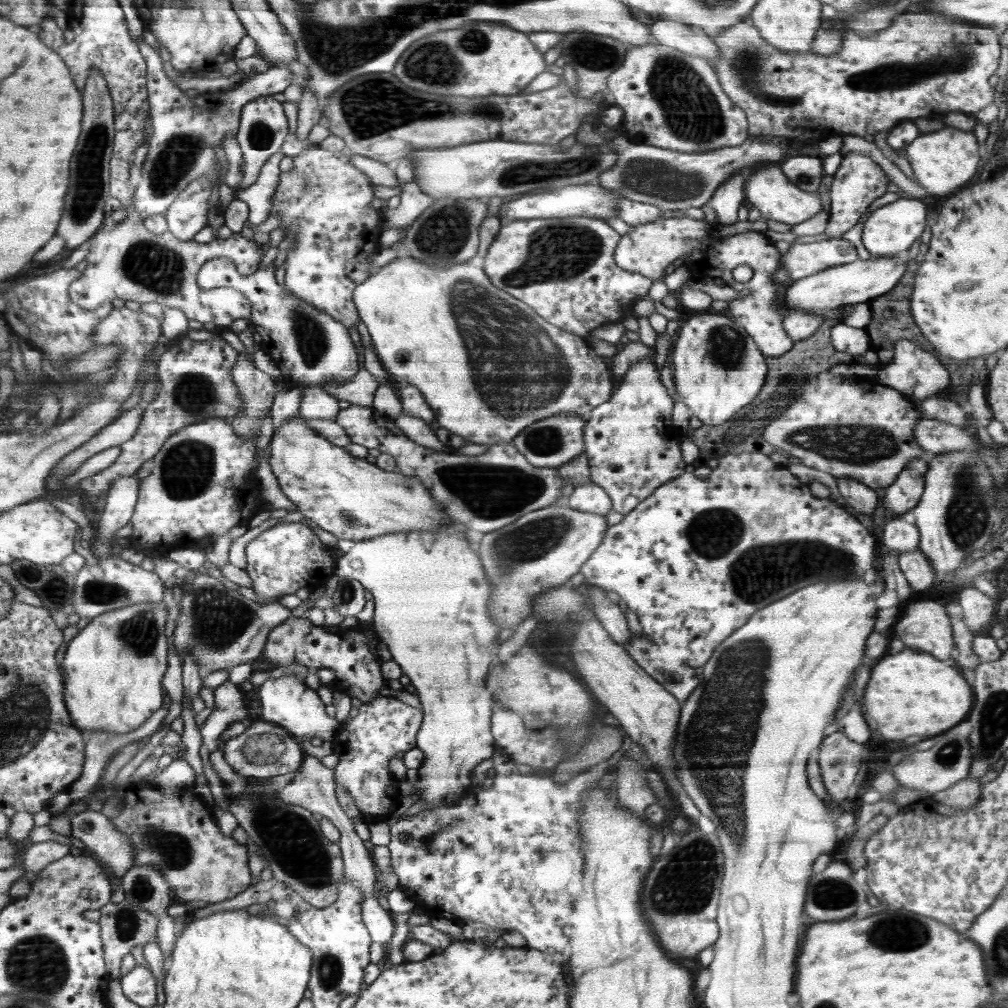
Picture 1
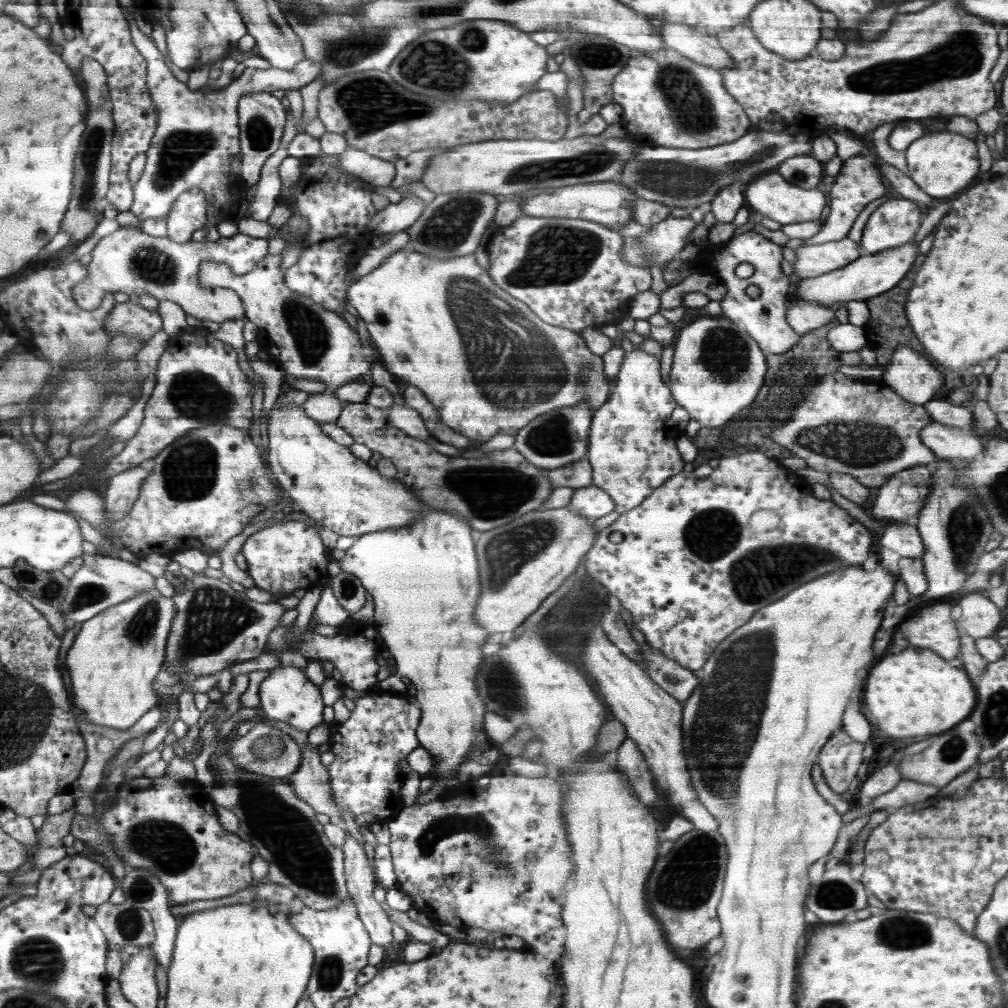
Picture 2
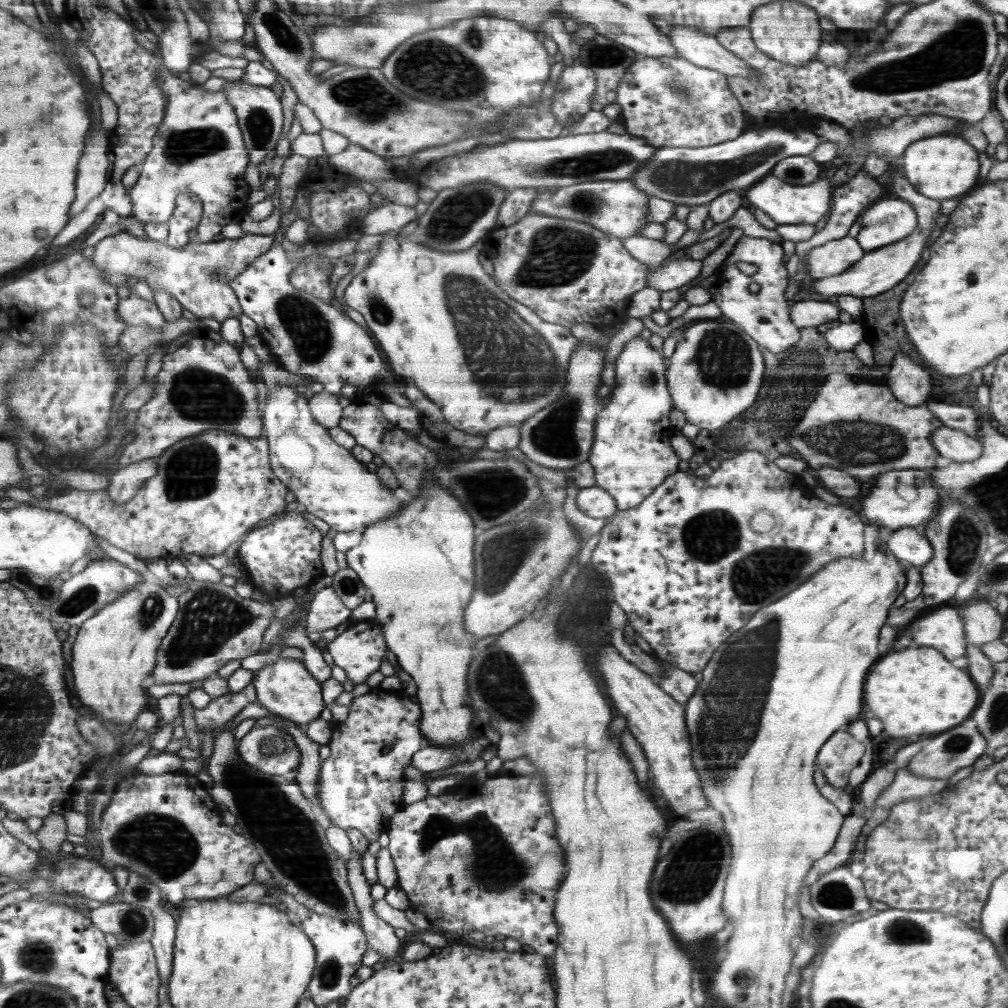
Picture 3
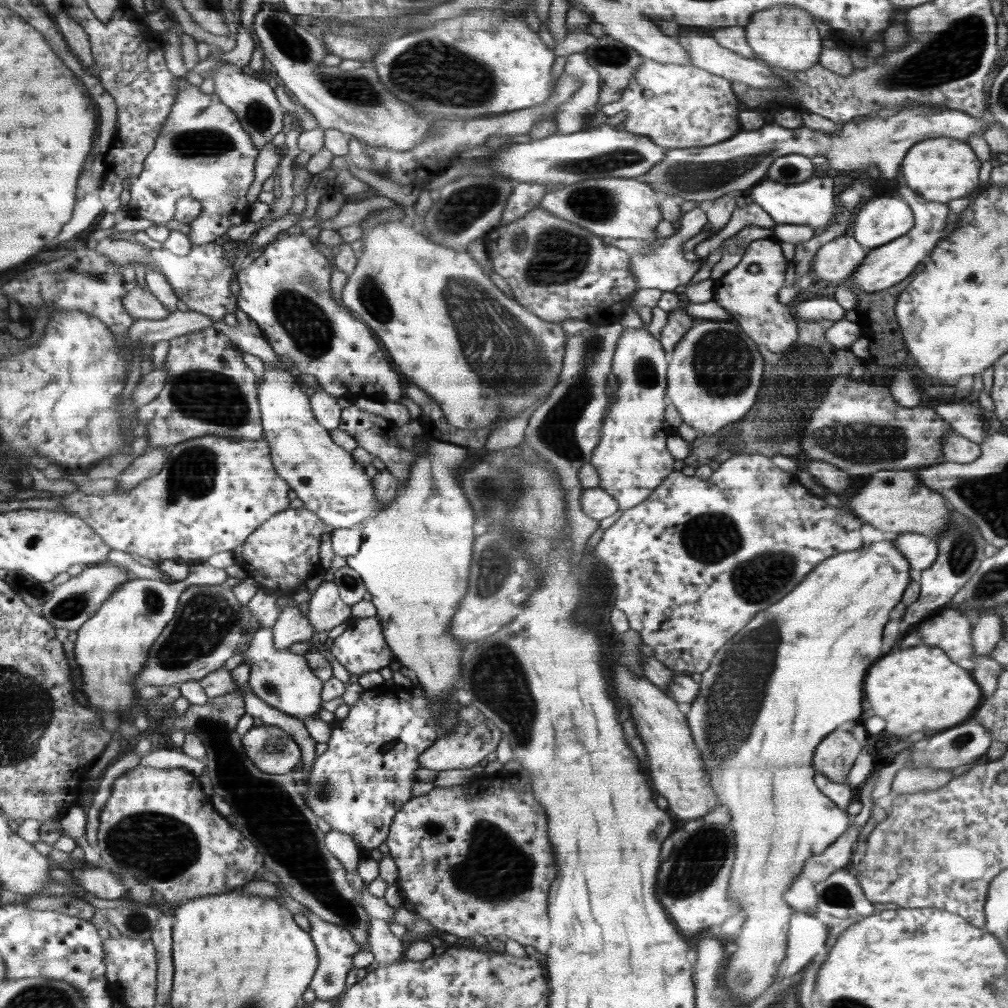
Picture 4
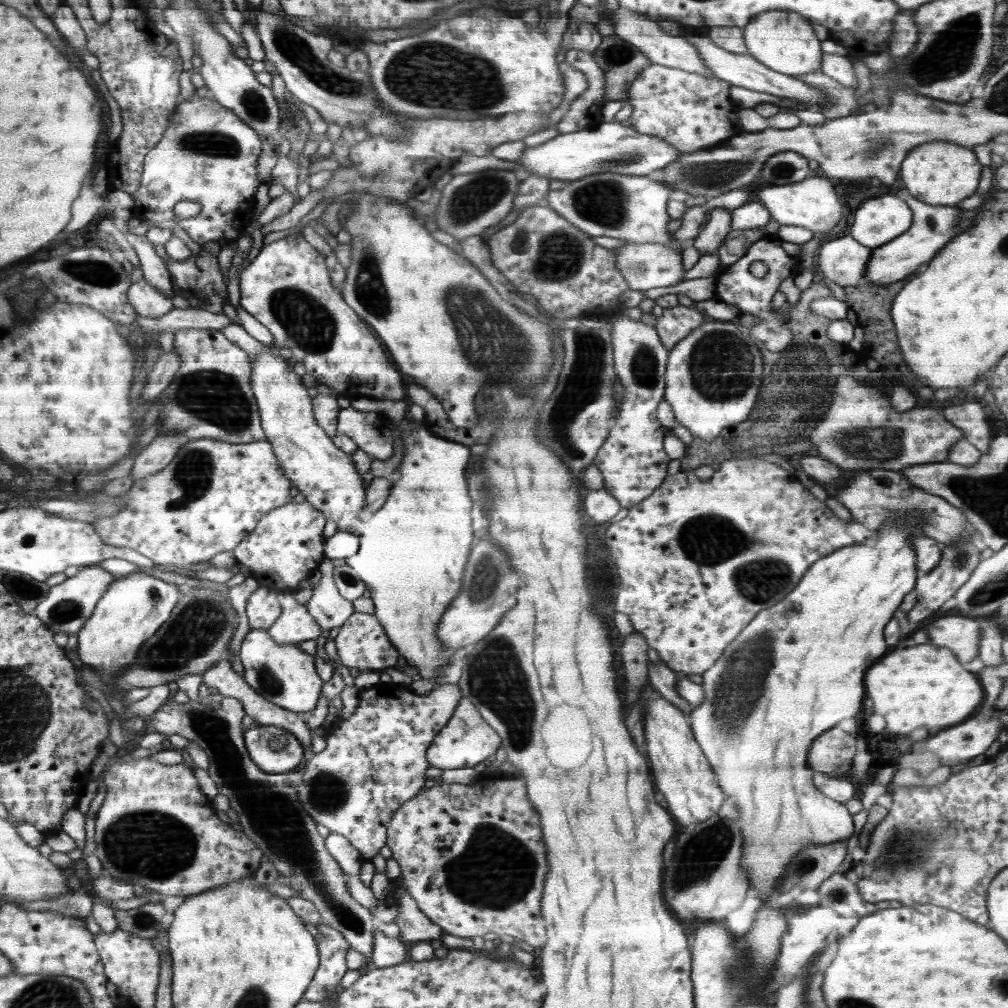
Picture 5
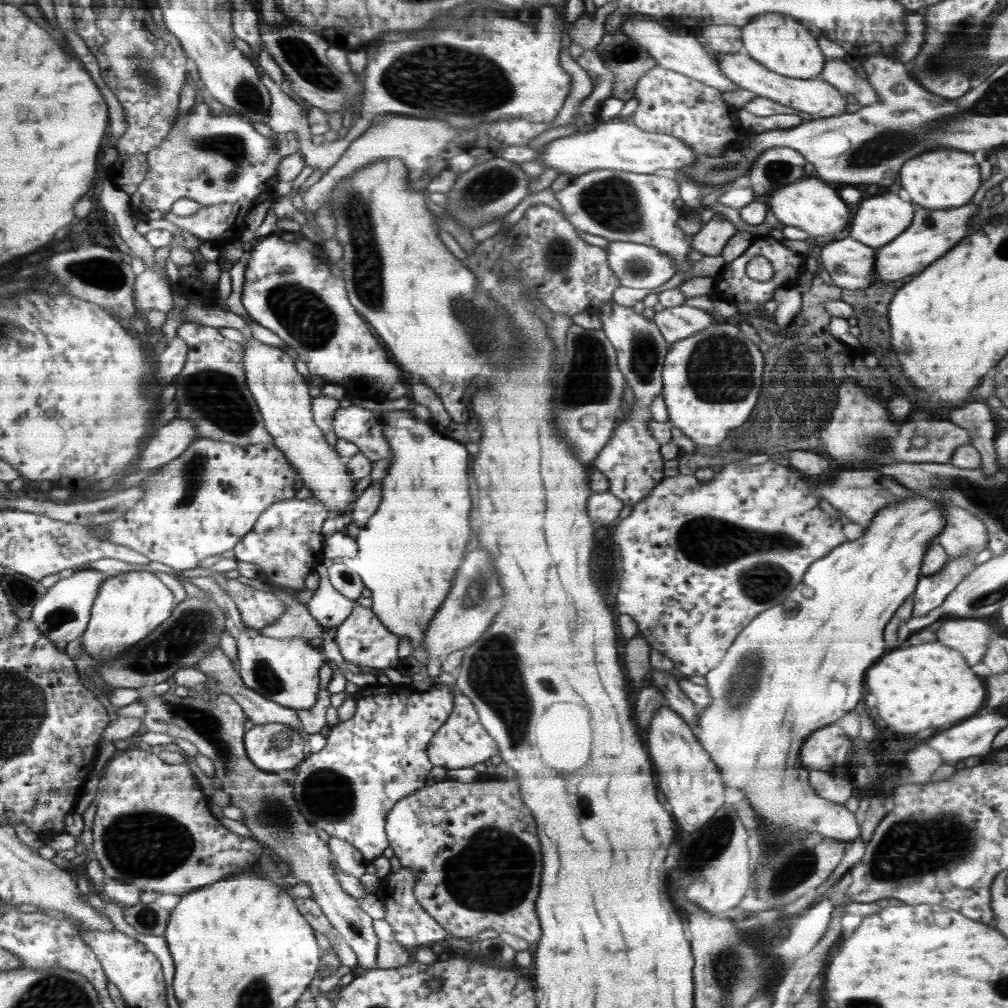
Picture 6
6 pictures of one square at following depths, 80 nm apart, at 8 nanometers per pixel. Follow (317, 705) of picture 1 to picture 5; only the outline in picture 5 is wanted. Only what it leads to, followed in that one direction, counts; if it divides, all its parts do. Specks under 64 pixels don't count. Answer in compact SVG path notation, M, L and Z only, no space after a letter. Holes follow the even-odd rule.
M250 628L242 640L239 652L243 664L243 679L266 700L299 714L317 708L322 680L316 674L314 658L298 647L298 644L278 644L267 630Z

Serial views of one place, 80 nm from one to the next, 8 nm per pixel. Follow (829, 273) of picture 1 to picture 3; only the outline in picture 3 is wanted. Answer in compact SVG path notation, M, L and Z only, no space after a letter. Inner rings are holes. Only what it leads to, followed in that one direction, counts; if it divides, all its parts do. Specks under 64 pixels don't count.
M890 169L887 176L888 182L890 182L890 178L894 182L894 192L900 198L911 203L914 210L917 211L918 228L914 229L902 241L893 242L892 245L885 246L882 249L866 252L861 261L854 264L850 269L846 269L844 273L840 273L838 276L815 279L812 283L812 292L820 294L822 298L833 300L836 296L841 297L845 294L861 298L874 297L876 294L880 294L880 292L886 292L886 290L894 288L898 282L902 282L912 272L914 266L920 266L923 263L920 254L927 254L927 252L924 252L924 246L926 246L926 240L928 240L928 236L930 236L932 228L934 228L934 220L936 220L938 210L940 210L940 202L923 195L909 179L898 172L894 172L894 169Z

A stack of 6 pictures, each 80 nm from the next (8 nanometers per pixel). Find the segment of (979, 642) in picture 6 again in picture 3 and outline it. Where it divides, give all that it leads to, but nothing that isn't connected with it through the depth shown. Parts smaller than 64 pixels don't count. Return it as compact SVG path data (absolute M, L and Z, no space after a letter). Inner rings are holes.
M948 607L932 611L926 618L912 622L908 630L916 646L934 646L950 660L967 653L964 618L958 616L958 609Z

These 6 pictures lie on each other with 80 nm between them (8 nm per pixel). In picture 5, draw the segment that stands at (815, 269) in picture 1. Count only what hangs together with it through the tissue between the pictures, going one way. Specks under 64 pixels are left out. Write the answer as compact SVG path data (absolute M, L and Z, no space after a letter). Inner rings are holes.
M850 235L826 240L821 245L820 253L817 256L818 268L822 272L821 278L829 278L832 282L836 282L843 287L861 284L868 263L872 260L873 251L869 246L864 246Z

